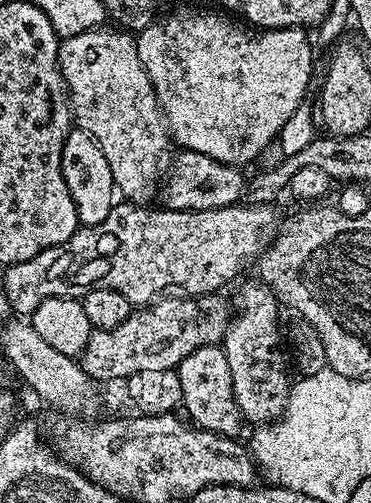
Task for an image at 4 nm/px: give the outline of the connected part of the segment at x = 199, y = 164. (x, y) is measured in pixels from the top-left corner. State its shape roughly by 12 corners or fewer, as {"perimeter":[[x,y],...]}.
{"perimeter":[[180,150],[161,191],[168,211],[234,207],[238,166]]}

